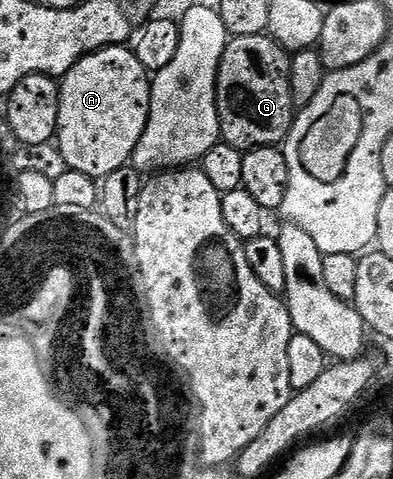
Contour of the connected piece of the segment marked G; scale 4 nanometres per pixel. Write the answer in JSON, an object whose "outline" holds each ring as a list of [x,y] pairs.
{"outline":[[[267,33],[254,37],[229,38],[216,78],[216,108],[220,118],[220,138],[223,142],[234,145],[242,152],[250,151],[253,147],[283,144],[296,120],[298,110],[290,89],[291,64],[289,52]]]}

